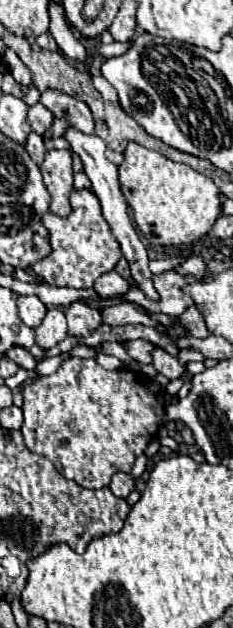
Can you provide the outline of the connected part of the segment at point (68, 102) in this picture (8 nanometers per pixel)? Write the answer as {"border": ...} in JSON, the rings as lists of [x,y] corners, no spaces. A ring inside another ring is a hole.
{"border":[[[47,89],[41,95],[41,103],[53,113],[53,117],[65,119],[71,129],[79,129],[81,133],[87,133],[87,135],[93,133],[93,117],[89,107],[83,101],[73,99],[61,91]]]}

